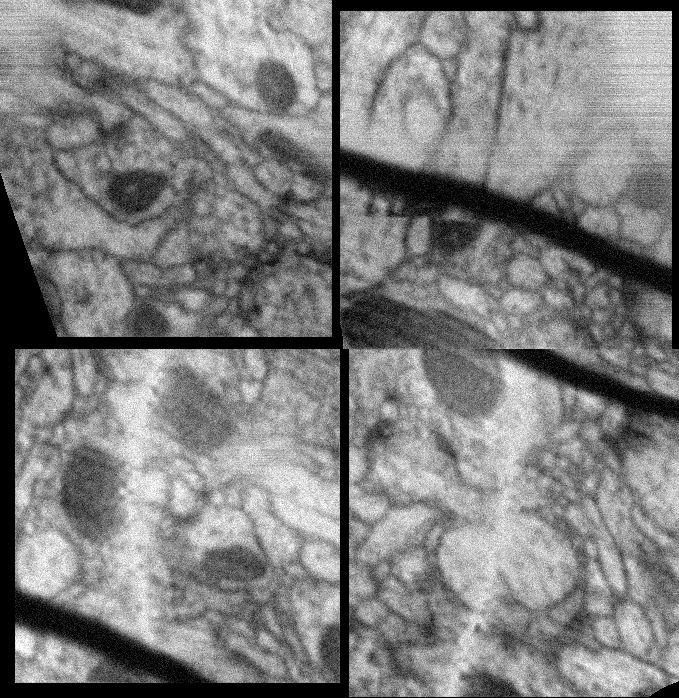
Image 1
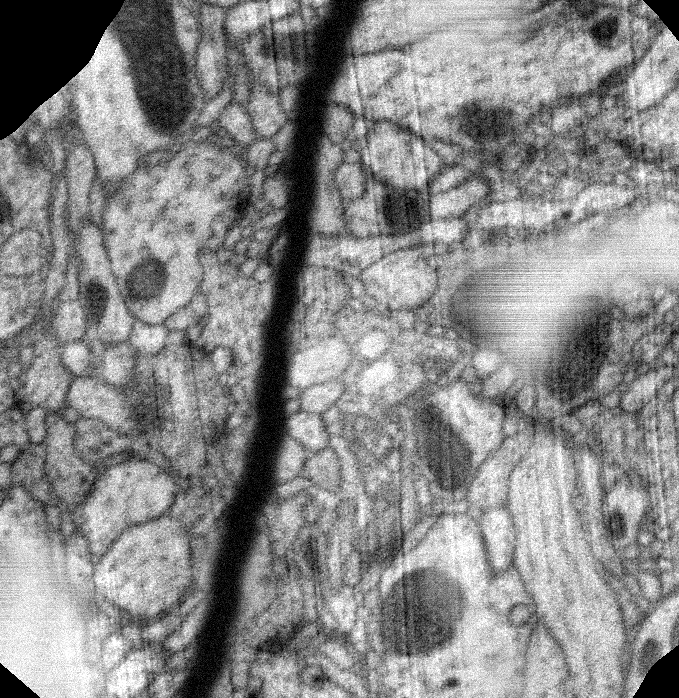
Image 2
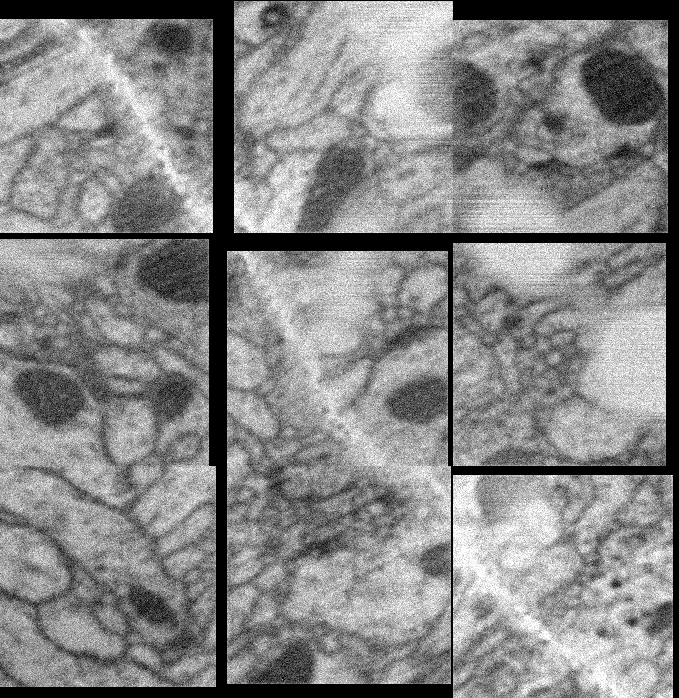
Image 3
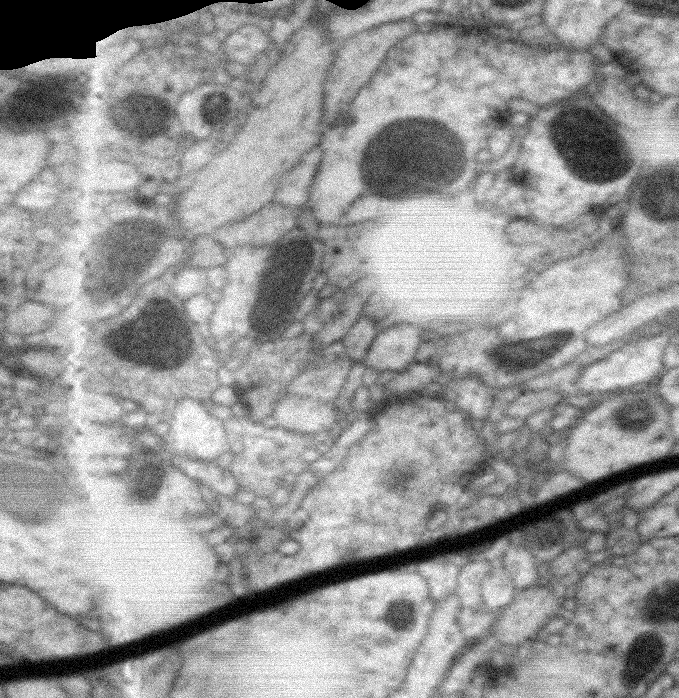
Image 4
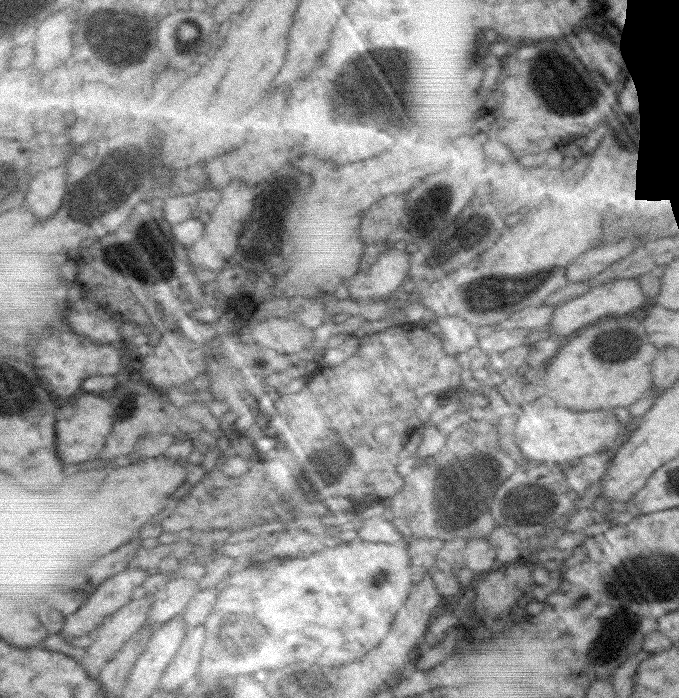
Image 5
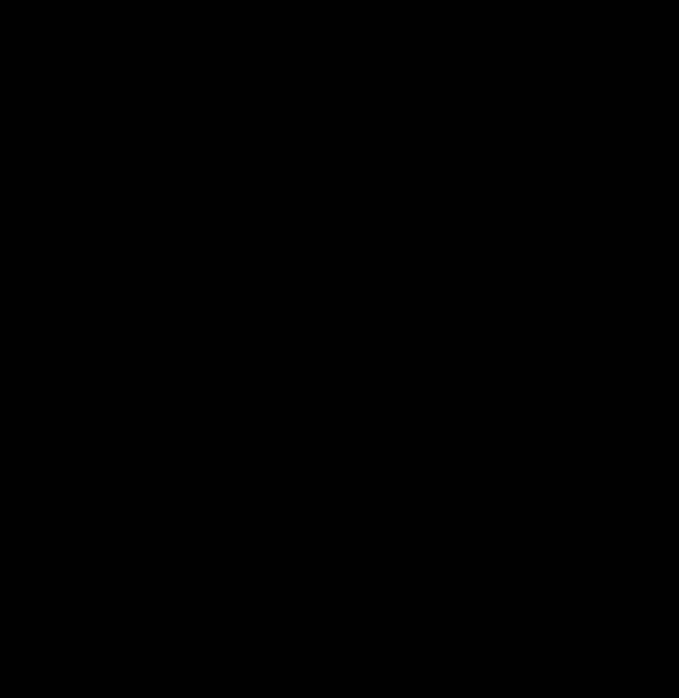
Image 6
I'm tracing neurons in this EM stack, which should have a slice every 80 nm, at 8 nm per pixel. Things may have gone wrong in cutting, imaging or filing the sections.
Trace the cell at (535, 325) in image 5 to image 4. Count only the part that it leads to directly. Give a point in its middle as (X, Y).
(562, 380)

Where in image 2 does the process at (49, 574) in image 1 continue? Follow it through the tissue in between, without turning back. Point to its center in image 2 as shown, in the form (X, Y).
(401, 280)

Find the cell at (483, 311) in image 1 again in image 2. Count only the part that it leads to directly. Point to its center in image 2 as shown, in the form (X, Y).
(209, 62)

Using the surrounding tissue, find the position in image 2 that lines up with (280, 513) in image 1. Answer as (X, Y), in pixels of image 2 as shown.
(521, 483)

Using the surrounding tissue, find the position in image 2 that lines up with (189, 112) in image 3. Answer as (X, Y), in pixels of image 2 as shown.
(594, 419)

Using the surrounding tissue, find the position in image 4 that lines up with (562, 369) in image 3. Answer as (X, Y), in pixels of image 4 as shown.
(546, 443)

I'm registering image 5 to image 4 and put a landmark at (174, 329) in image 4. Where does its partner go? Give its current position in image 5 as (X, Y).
(162, 248)

